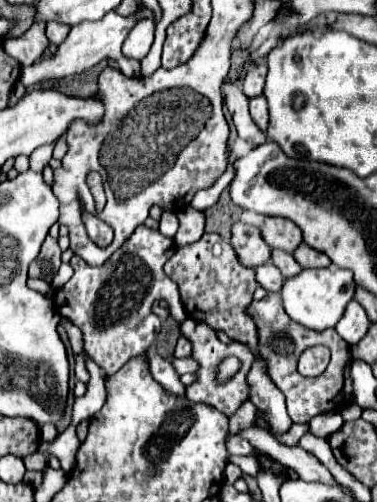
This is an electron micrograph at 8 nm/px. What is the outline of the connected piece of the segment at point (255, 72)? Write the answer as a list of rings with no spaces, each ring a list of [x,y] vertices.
[[[256,64],[256,66],[252,66],[248,70],[248,74],[244,78],[244,94],[248,98],[254,98],[254,96],[262,96],[264,94],[266,74],[268,74],[266,64]]]

